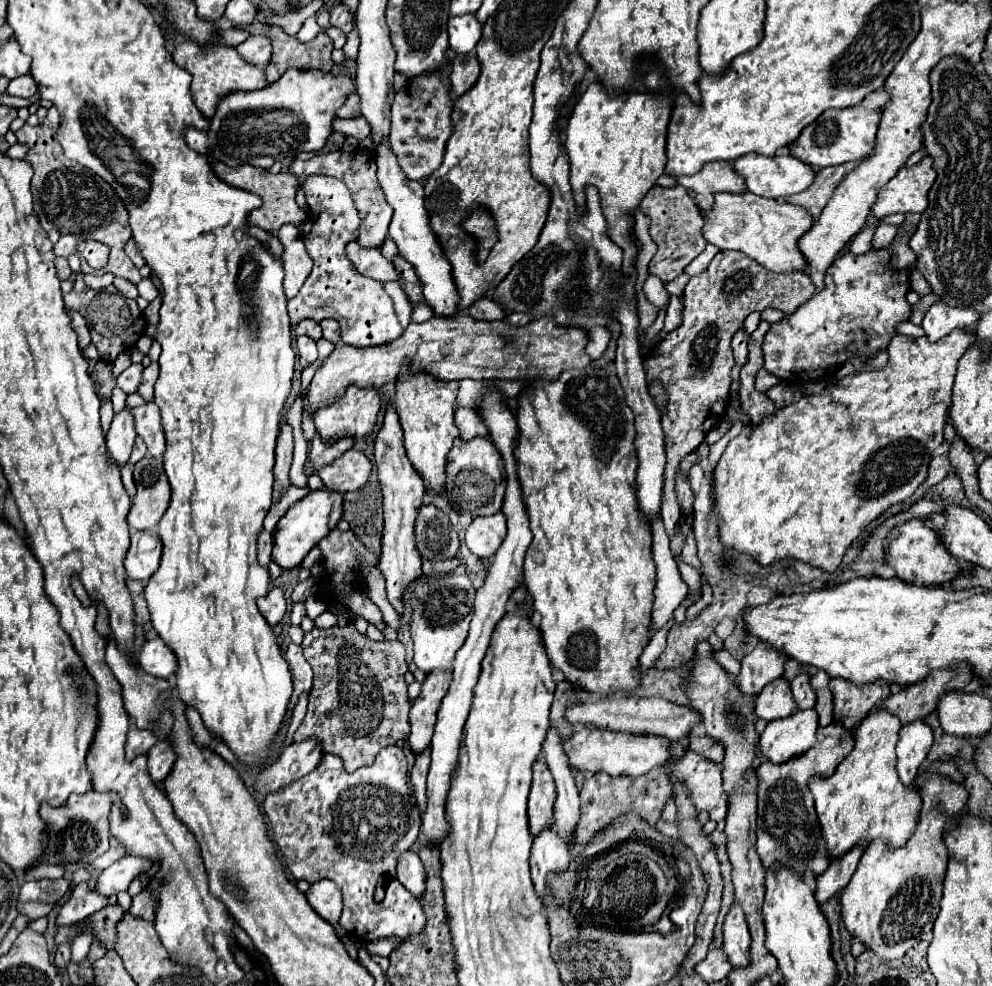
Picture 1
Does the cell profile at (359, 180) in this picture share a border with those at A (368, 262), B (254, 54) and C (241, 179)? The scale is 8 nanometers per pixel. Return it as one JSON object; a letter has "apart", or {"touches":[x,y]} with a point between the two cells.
{"A":{"touches":[366,246]},"B":"apart","C":{"touches":[293,174]}}

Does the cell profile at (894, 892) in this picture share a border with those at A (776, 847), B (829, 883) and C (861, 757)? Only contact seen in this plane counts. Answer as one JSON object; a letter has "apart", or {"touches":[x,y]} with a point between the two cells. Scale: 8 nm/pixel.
{"A":"apart","B":{"touches":[853,873]},"C":{"touches":[911,833]}}

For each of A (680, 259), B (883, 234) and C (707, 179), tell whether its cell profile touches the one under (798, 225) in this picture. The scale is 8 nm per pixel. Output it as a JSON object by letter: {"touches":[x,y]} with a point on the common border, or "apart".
{"A":{"touches":[702,226]},"B":"apart","C":{"touches":[722,192]}}

